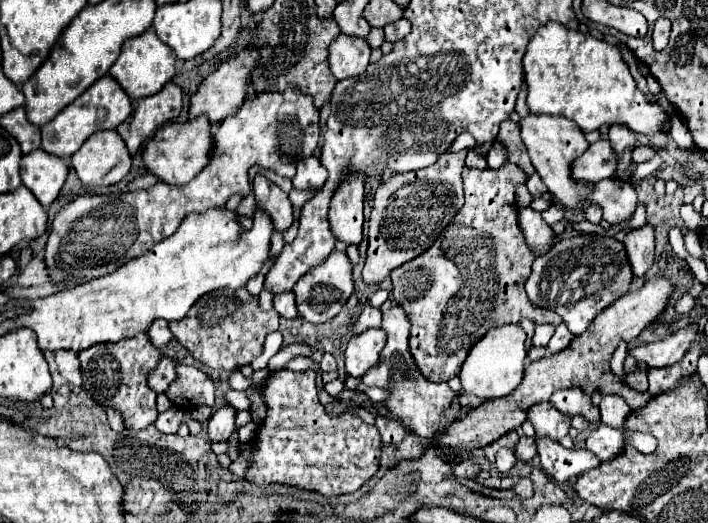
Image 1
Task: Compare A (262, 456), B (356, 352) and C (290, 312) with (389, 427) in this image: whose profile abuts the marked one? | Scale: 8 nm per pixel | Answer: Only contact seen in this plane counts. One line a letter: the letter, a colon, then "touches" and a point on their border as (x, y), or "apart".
A: touches (380, 434)
B: apart
C: apart

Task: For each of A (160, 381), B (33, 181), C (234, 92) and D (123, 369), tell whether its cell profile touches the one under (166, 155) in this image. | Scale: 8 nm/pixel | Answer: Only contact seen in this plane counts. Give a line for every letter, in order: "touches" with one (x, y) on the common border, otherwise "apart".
A: apart
B: apart
C: touches (200, 116)
D: apart

